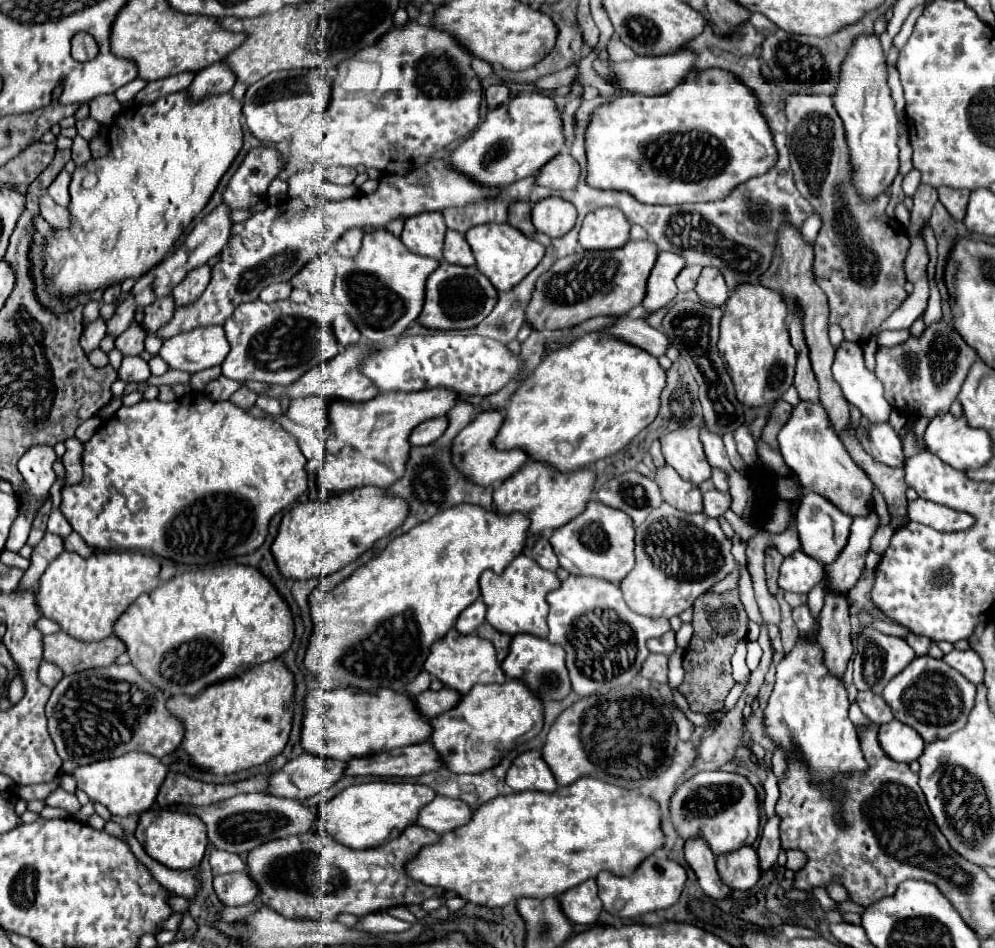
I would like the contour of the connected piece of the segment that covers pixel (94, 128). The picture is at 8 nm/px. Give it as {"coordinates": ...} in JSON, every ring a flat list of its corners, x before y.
{"coordinates":[[91,117,77,121,77,131,79,131,79,135,81,135,83,139,87,139,87,141,91,141,91,139,97,135,99,127,101,127,101,125,99,125,95,119,91,119]]}

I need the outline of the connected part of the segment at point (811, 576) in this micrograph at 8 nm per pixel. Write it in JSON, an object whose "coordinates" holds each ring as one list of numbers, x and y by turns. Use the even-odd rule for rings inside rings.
{"coordinates":[[795,551,785,557,779,575,779,587,791,593,809,593,817,583,823,581,823,565,807,557,803,551]]}

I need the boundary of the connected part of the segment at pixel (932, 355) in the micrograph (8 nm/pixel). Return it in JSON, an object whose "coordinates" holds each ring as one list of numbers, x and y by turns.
{"coordinates":[[939,319,925,327,919,337,909,335,909,339,899,345,879,347,875,375,883,383,885,399,891,407,907,417,933,419,937,413,949,411,973,361,977,361,977,351,961,339,951,323]]}

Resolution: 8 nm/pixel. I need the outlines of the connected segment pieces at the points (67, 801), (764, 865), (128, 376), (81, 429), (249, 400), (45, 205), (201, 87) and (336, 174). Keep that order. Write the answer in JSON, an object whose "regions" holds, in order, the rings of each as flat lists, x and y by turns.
{"regions":[[[57,787,49,797,47,797,47,803,49,807,65,807,69,813,75,813,81,805,77,801,77,797,73,793,67,793,63,791,61,787]],[[773,815,761,833,761,841,757,847,757,855,759,855,759,865,761,869,771,869,777,863,777,855,781,849,781,839,779,839,779,817]],[[123,357,121,367,117,369,117,375,125,383,143,383,151,377,149,365,141,357]],[[92,417,83,422,76,430,75,437,82,443,88,441,94,433,101,427,102,422,97,417]],[[241,389,241,391,237,391,237,393,233,393,233,395,231,395,231,401,233,401,235,405,239,405,239,407,247,409,247,407,251,407,251,405,253,405,253,393,251,393,251,391,247,391,247,389]],[[45,195,45,201,41,201,41,217,49,221,53,227,63,227,67,229,71,225,69,221,69,211,59,207,49,195]],[[217,61,197,73,197,77,193,79,193,83,189,87,189,95,195,101,205,95,219,95,219,93,229,91,235,85,235,81,237,79,233,77,233,73,229,73,229,69,225,69,225,65,221,65,221,61]],[[333,167,327,171,327,179,337,185,351,185,357,177,357,169,353,167]]]}

